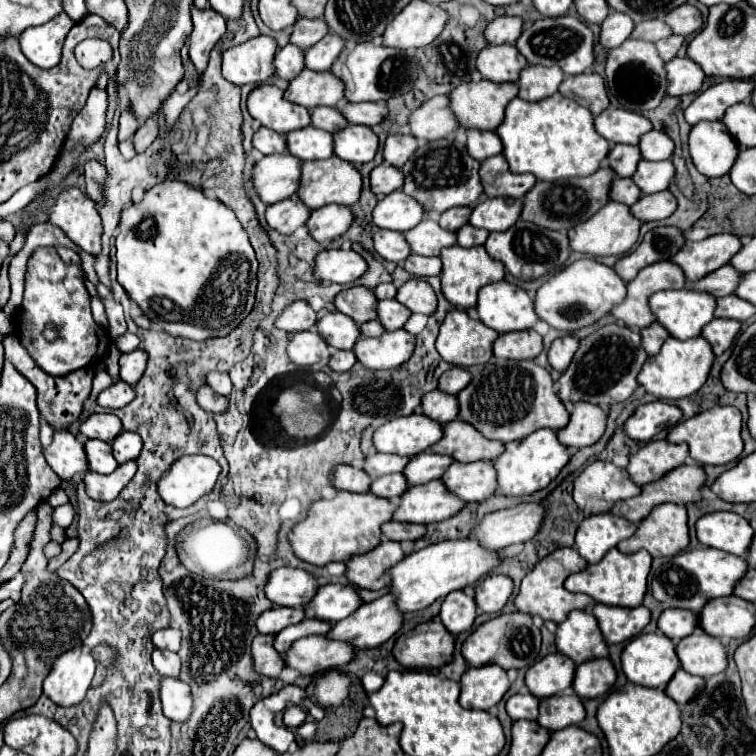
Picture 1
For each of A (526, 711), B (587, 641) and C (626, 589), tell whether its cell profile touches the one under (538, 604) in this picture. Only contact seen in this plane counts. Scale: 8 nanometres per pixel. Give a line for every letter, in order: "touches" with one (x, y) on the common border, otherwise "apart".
A: apart
B: touches (570, 612)
C: touches (577, 592)

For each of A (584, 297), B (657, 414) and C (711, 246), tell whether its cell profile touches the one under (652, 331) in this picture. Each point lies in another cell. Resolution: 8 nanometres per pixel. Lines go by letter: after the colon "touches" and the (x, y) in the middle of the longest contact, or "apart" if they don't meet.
A: apart
B: apart
C: apart

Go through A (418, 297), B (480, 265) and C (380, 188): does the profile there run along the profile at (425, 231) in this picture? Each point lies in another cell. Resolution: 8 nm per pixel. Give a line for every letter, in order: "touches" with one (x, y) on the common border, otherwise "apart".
A: apart
B: touches (446, 247)
C: apart

